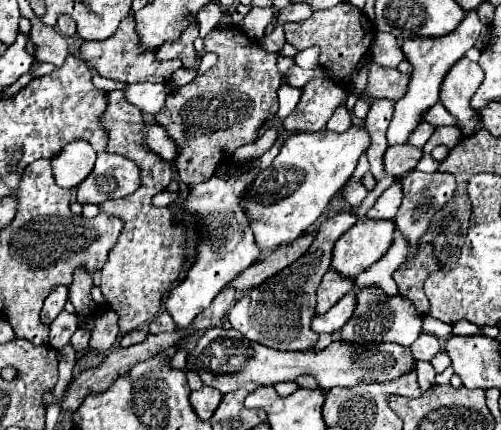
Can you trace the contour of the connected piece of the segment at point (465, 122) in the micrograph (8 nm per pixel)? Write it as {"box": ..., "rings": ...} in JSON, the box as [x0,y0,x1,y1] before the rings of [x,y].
{"box":[441,57,483,137],"rings":[[[463,57],[461,61],[457,61],[457,65],[453,65],[441,85],[441,103],[457,119],[457,127],[461,129],[463,137],[473,135],[475,127],[481,123],[479,111],[471,107],[471,97],[481,83],[483,69]]]}

